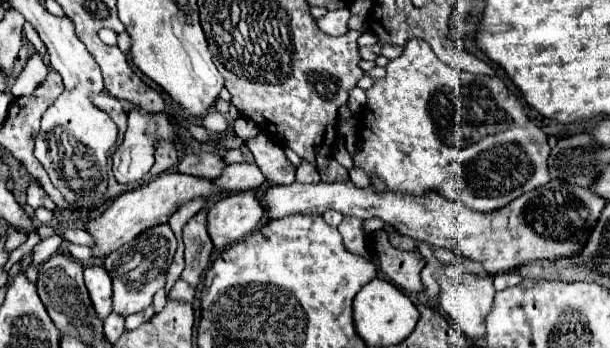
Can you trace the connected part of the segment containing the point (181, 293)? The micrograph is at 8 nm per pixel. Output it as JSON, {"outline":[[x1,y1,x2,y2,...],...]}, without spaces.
{"outline":[[180,278,180,280,176,280,176,284,174,284,174,288,172,288,170,296,172,296,174,300,192,302,192,300,194,300,194,288,192,288,192,286,188,286,188,284,184,284,184,280]]}

